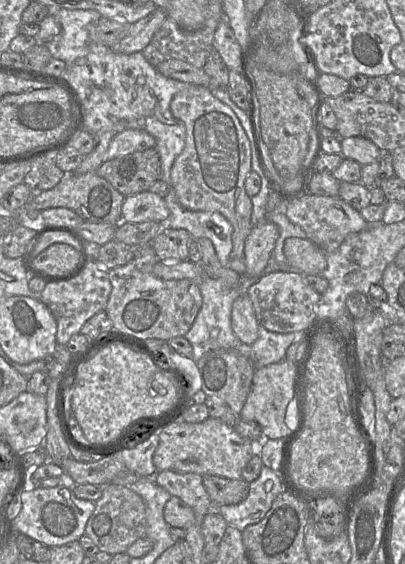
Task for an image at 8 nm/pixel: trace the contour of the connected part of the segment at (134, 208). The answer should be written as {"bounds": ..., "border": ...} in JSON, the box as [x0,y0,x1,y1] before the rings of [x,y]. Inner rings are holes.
{"bounds":[122,190,169,223],"border":[[[148,190],[125,197],[122,206],[122,220],[129,223],[162,222],[169,215],[164,197]]]}

